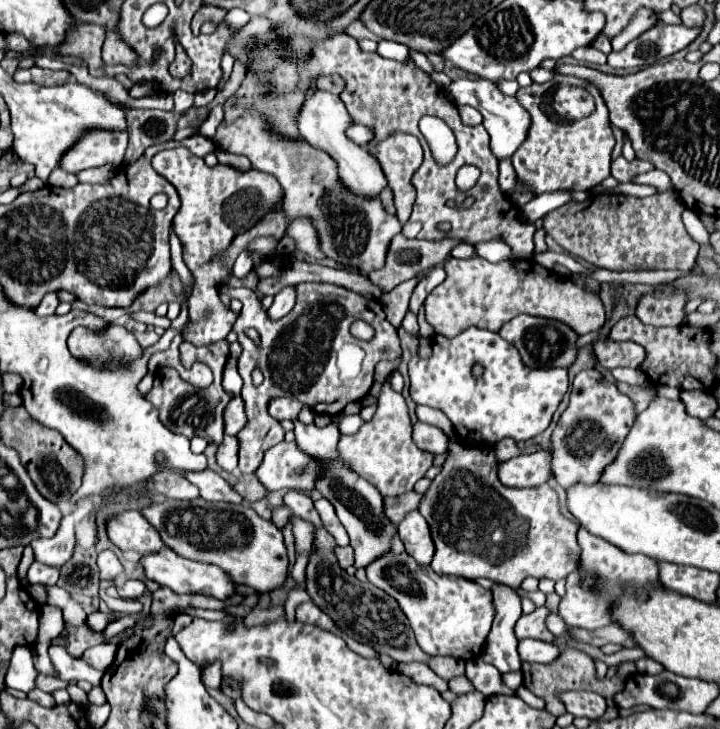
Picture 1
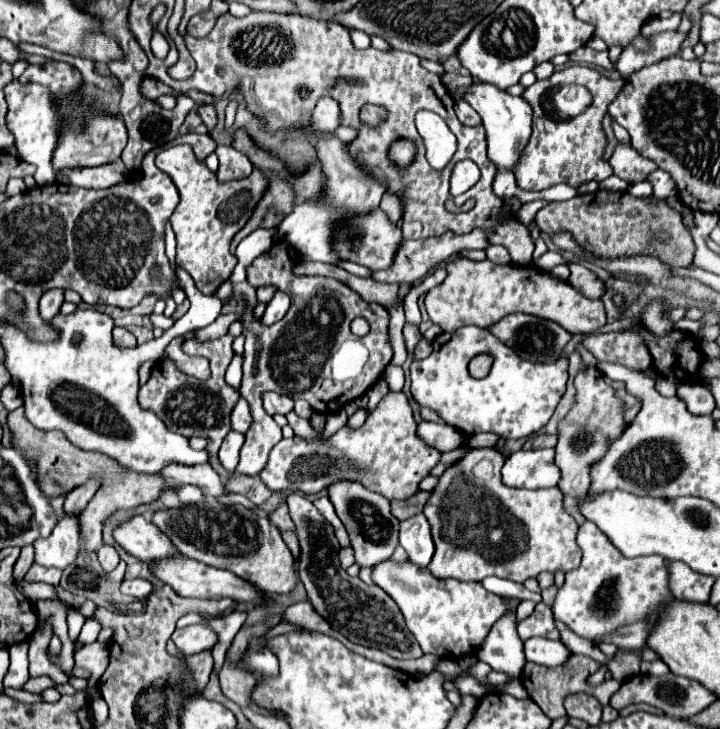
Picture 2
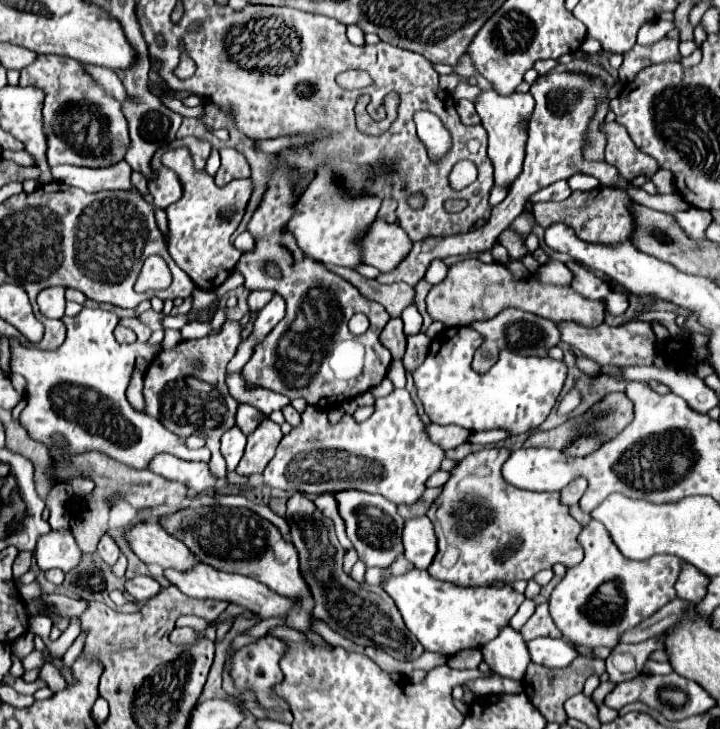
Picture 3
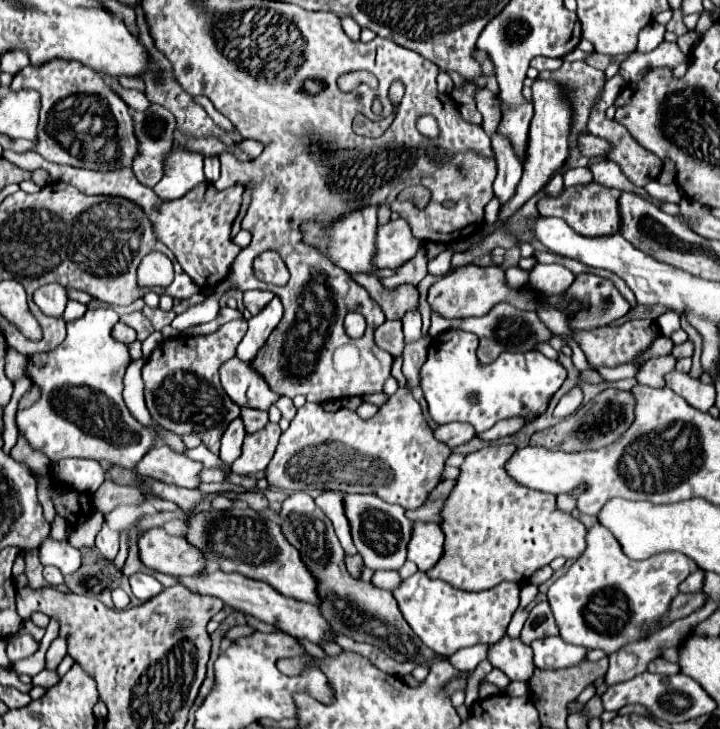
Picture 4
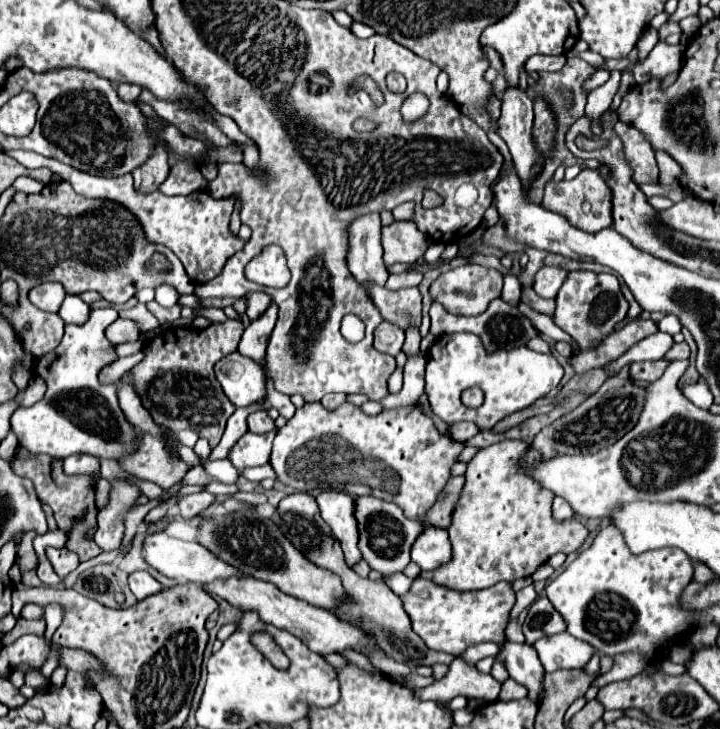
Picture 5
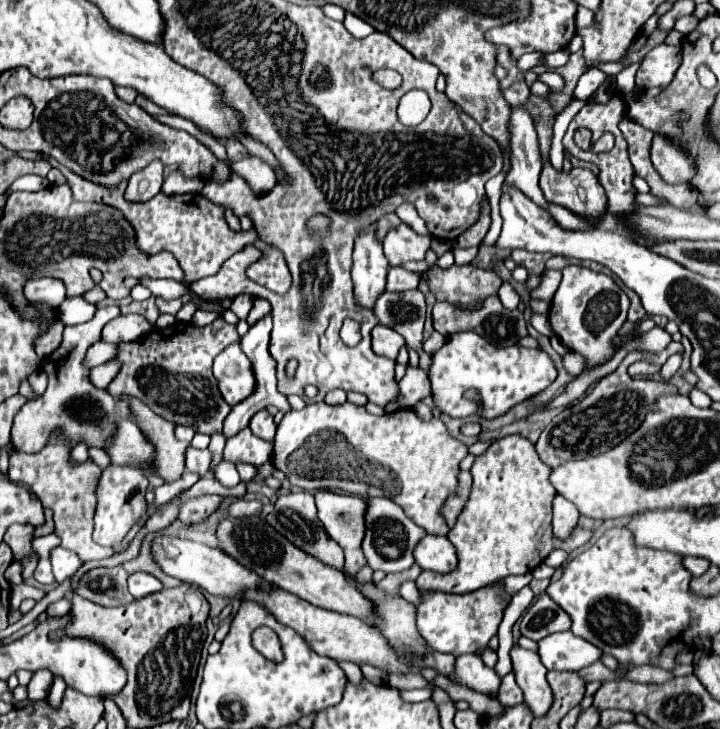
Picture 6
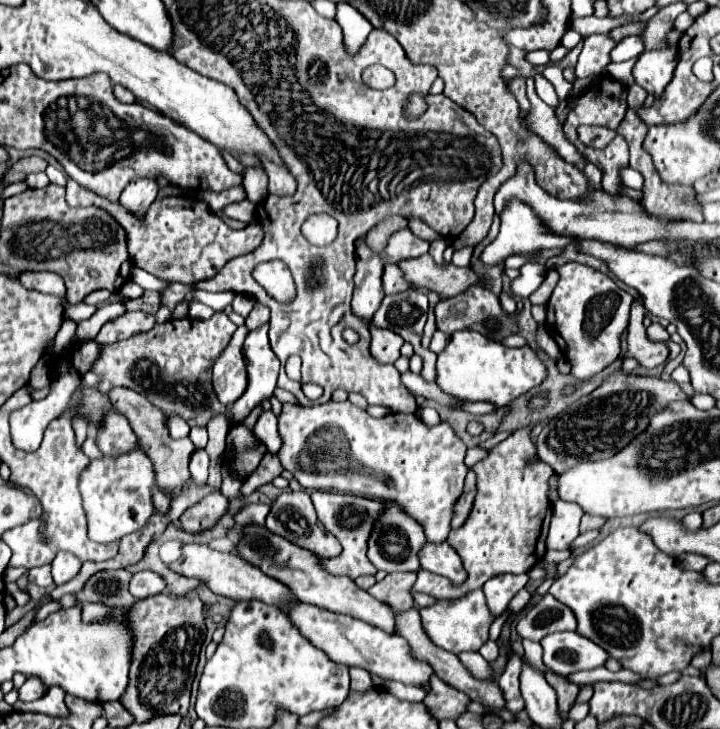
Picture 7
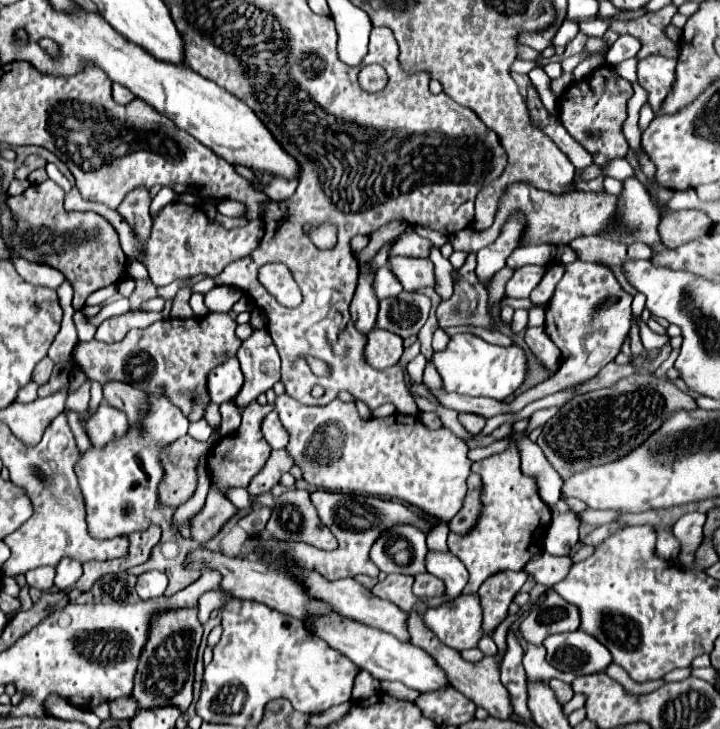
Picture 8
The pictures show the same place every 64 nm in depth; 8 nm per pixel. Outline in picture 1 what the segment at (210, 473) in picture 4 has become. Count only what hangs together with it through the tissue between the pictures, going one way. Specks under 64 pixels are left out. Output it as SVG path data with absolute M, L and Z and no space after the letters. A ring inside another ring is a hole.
M228 340L216 342L216 344L208 346L208 352L210 354L206 354L206 358L200 358L202 350L194 348L188 342L180 344L180 354L182 354L182 360L184 360L186 366L190 362L194 362L194 360L202 360L214 372L214 382L208 388L196 388L196 386L184 382L180 378L180 374L172 366L162 366L162 368L156 370L154 384L152 384L150 392L144 394L144 400L148 400L160 412L160 422L166 428L170 428L172 432L184 434L186 438L200 436L200 438L204 438L204 440L208 440L208 442L212 442L212 444L218 446L222 442L222 438L224 438L224 410L226 410L228 402L234 400L234 394L230 394L230 392L226 392L222 388L222 372L224 372L224 366L228 362L230 344L228 344Z

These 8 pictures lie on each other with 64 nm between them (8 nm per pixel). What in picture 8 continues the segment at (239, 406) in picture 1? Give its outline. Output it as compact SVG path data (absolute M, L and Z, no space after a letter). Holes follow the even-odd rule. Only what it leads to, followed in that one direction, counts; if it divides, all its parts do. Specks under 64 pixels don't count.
M270 412L262 424L262 432L264 432L264 438L266 442L272 446L272 450L280 450L280 448L286 448L288 440L290 440L290 434L288 430L280 424L278 420L278 414L276 412Z

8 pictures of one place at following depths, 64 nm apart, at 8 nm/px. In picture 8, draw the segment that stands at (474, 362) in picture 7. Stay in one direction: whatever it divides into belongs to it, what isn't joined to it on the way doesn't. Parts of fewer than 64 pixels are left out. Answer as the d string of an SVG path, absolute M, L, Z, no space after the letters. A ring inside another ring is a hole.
M470 334L452 336L446 350L432 354L432 364L436 366L446 392L490 396L496 400L504 400L506 396L510 396L522 384L526 372L526 356L522 348L488 344Z

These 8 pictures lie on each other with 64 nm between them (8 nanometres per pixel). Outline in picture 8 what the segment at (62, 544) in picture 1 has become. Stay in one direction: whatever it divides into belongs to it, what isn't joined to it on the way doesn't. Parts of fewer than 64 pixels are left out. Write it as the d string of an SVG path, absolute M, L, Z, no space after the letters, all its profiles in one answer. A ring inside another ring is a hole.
M72 558L60 560L60 564L56 566L54 586L56 586L58 590L66 590L66 588L74 586L80 576L82 576L82 564L80 564L80 562L76 562L76 560L72 560Z

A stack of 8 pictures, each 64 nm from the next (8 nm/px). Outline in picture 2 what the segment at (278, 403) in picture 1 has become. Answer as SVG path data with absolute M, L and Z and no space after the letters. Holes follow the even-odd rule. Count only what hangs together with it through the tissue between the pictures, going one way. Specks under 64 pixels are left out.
M264 392L262 394L262 402L264 402L264 410L274 416L274 414L288 414L288 410L294 408L294 400L276 392Z

